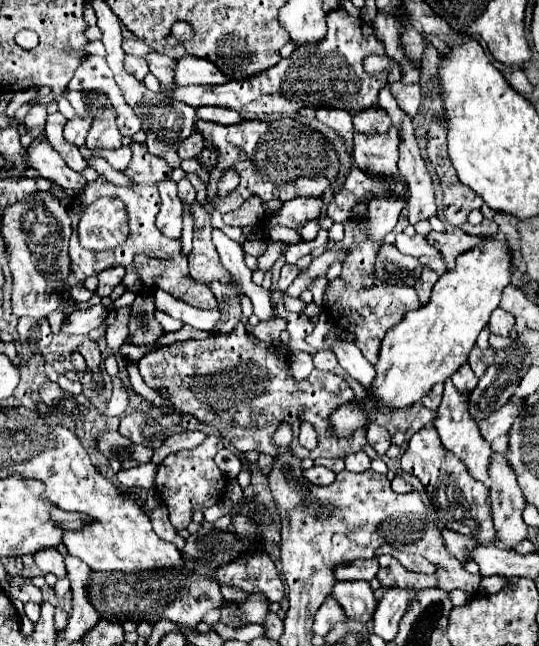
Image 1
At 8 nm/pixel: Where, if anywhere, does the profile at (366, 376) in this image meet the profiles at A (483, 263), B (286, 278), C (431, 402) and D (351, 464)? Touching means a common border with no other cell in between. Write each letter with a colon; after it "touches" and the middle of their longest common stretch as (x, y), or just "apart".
A: touches (374, 378)
B: apart
C: apart
D: apart

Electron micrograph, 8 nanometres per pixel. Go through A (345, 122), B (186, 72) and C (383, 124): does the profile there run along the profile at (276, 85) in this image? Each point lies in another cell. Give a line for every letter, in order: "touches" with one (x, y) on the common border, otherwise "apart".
A: touches (335, 108)
B: touches (203, 84)
C: touches (364, 109)

